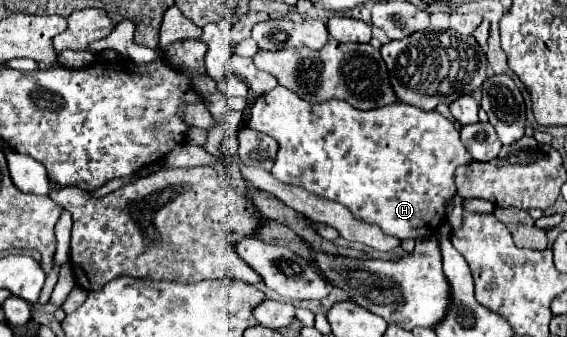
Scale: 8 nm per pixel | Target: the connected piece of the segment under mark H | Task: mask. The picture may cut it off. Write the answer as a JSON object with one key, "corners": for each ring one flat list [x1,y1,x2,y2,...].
{"corners":[[277,85,273,91,261,95,255,105,251,107,251,115,249,115,249,127,255,129,255,131,261,131,261,133,267,133,269,137,273,137,277,143,279,143,279,153,277,153,277,159,275,159,275,165,271,169,271,175,281,181,281,183,287,183,287,185,297,185,297,187,303,187,307,189,309,193,315,193,315,195,321,195,329,201,337,201,341,205,345,205,357,219,365,221,365,223,375,223,379,225,387,235,391,237,397,237,397,239,419,239,419,237,425,237,425,235,433,235,435,229,439,229,439,225,443,223,445,219,445,201,449,197,453,197,457,191,455,191,455,181,453,181,453,175,455,175,455,167,457,165,465,165,465,163,471,163,471,155,469,151,465,149,465,145,461,143,459,139,459,131,455,129,455,125,445,119,441,113,437,111,421,111,419,107,413,107,409,103,391,103,391,105,385,105,385,107,377,107,377,109,369,109,369,111,361,111,361,109,355,109,351,107,349,103,345,101,337,101,337,99,331,99,331,101,325,101,325,103,309,103,301,97,297,97,293,91]]}

